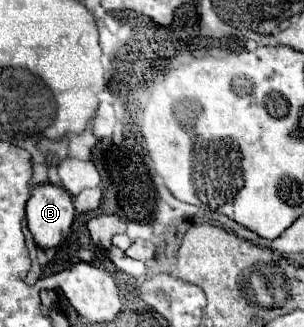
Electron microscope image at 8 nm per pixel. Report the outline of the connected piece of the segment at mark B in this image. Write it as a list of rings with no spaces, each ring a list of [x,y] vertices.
[[[51,182],[31,188],[27,200],[27,224],[37,246],[59,246],[69,236],[73,218],[73,196],[65,188]]]

